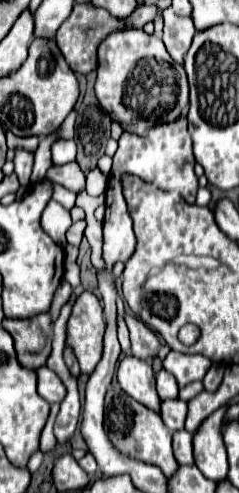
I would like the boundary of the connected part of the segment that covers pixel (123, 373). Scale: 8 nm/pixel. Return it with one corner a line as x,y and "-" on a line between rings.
125,356
121,358
117,366
117,382
119,386
137,402
145,404
147,408
155,410
159,408
161,400
155,390
155,380
153,380
153,370
147,360
139,360
135,356

